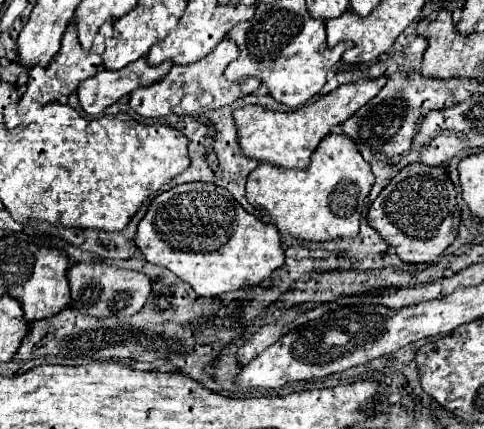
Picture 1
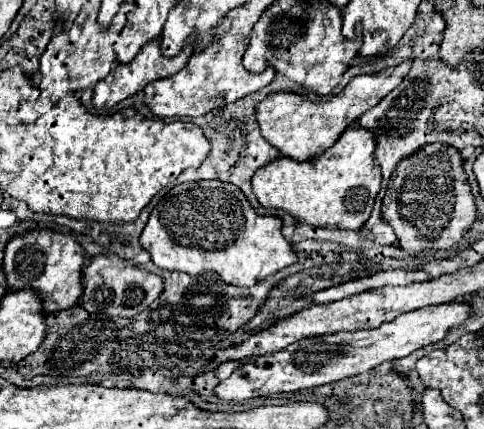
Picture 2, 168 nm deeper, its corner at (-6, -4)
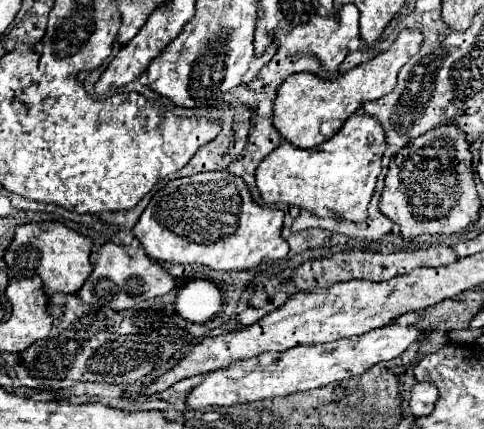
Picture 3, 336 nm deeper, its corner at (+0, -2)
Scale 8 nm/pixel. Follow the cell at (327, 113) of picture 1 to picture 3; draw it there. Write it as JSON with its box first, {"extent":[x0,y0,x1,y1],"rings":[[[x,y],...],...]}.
{"extent":[274,28,422,148],"rings":[[[404,28],[396,36],[390,50],[378,54],[376,58],[362,62],[360,66],[344,72],[338,78],[322,80],[310,72],[295,73],[286,78],[286,82],[278,88],[278,96],[274,102],[274,126],[280,136],[298,148],[314,148],[326,140],[330,140],[340,126],[360,110],[366,102],[378,100],[386,96],[396,86],[396,76],[400,68],[420,50],[422,32],[418,28]]]}

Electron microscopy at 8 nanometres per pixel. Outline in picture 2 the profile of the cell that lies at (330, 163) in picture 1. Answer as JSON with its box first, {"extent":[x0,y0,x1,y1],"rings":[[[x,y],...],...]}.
{"extent":[252,128,380,230],"rings":[[[348,128],[338,142],[328,148],[324,154],[308,160],[308,162],[296,162],[292,158],[280,156],[278,160],[270,162],[268,166],[260,168],[252,176],[252,190],[258,198],[258,202],[264,208],[274,208],[274,210],[284,210],[290,216],[296,218],[296,222],[312,224],[314,228],[340,228],[340,230],[358,230],[362,224],[370,218],[376,194],[380,192],[380,168],[374,158],[374,146],[376,140],[370,130],[364,128]]]}

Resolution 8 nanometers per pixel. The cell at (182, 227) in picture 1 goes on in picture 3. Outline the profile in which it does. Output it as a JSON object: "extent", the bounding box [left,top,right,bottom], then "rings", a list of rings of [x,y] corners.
{"extent":[134,172,288,270],"rings":[[[202,172],[188,178],[170,180],[156,192],[134,226],[134,236],[152,260],[174,264],[204,264],[214,270],[248,270],[262,262],[276,262],[288,256],[288,242],[280,236],[284,212],[258,206],[246,182],[230,172]]]}

